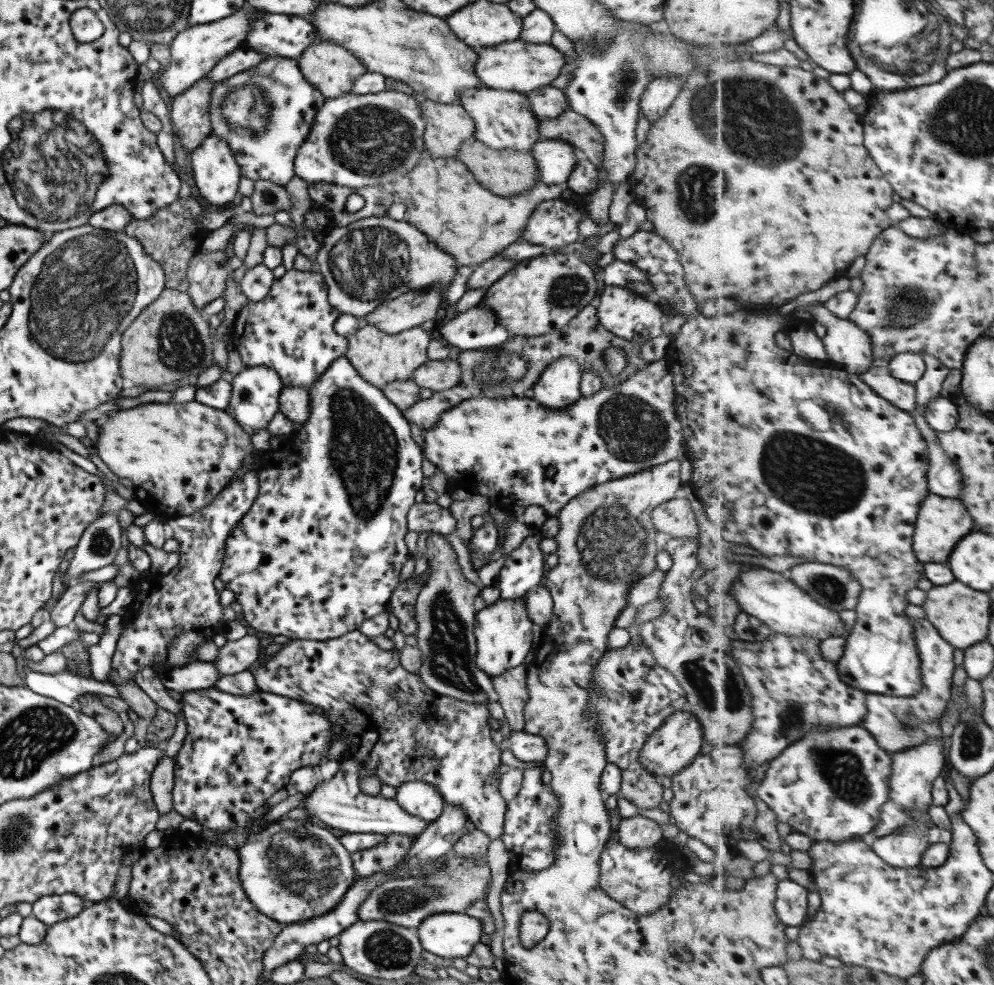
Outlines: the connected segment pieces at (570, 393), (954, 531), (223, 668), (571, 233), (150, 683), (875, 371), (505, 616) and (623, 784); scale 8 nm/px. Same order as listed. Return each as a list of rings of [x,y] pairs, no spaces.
[[[563,356],[553,360],[530,388],[529,395],[540,406],[560,410],[571,406],[580,398],[580,367],[578,363]]]
[[[929,493],[921,505],[914,532],[915,554],[923,563],[947,562],[955,546],[975,530],[975,521],[968,506],[957,498],[945,498],[943,495]]]
[[[252,631],[239,640],[225,641],[225,644],[217,649],[217,655],[212,660],[219,677],[247,670],[262,652],[259,642]]]
[[[584,197],[573,204],[567,204],[559,198],[541,201],[527,217],[527,225],[521,231],[519,240],[541,244],[547,250],[565,248],[581,238],[577,223],[581,217],[587,216],[584,204]]]
[[[149,666],[139,669],[134,674],[133,681],[153,701],[157,708],[165,709],[175,716],[182,714],[180,704],[167,695],[158,676]]]
[[[873,366],[859,377],[862,384],[869,385],[880,398],[885,398],[891,405],[909,413],[915,409],[916,385],[894,377],[887,368]]]
[[[498,598],[493,604],[479,605],[477,609],[473,629],[476,640],[475,666],[490,678],[519,666],[531,651],[531,629],[534,625],[527,618],[524,603],[525,598],[515,600]]]
[[[636,765],[632,768],[621,769],[620,794],[638,808],[658,808],[661,799],[662,786],[656,778]]]

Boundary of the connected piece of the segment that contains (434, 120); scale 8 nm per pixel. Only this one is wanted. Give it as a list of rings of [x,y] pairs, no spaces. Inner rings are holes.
[[[420,98],[419,107],[424,122],[425,152],[432,157],[454,157],[461,142],[473,137],[473,120],[461,105]]]

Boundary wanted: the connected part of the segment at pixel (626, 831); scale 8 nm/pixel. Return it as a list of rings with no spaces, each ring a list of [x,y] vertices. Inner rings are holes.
[[[635,815],[621,818],[616,836],[618,842],[628,850],[644,850],[663,840],[661,828],[654,821]]]

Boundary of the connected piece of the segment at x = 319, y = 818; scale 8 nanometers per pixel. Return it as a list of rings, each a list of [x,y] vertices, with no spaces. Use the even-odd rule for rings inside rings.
[[[345,759],[339,762],[339,768],[334,776],[319,783],[310,793],[307,793],[301,804],[303,810],[312,816],[316,823],[326,828],[338,829],[344,833],[365,834],[405,834],[418,837],[425,831],[428,822],[404,812],[393,798],[384,798],[380,794],[374,796],[363,793],[359,789],[357,760]]]

